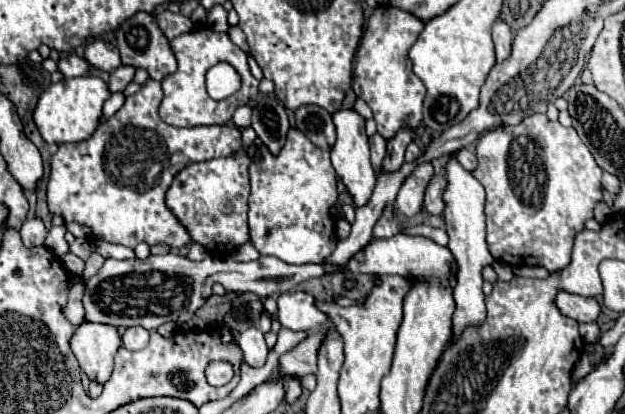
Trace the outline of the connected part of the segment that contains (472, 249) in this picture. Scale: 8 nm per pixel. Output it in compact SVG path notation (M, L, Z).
M455 152L449 156L449 162L445 166L445 178L447 178L447 186L443 192L443 202L445 202L445 210L443 210L443 220L445 220L445 232L449 234L449 250L453 252L455 260L457 260L457 286L453 288L453 296L455 296L455 304L457 310L453 314L453 334L457 336L465 326L471 324L481 324L485 320L485 302L483 302L483 268L493 264L493 256L487 250L485 244L485 212L483 212L483 204L485 204L485 190L483 186L475 180L475 176L471 172L467 172L455 158Z

